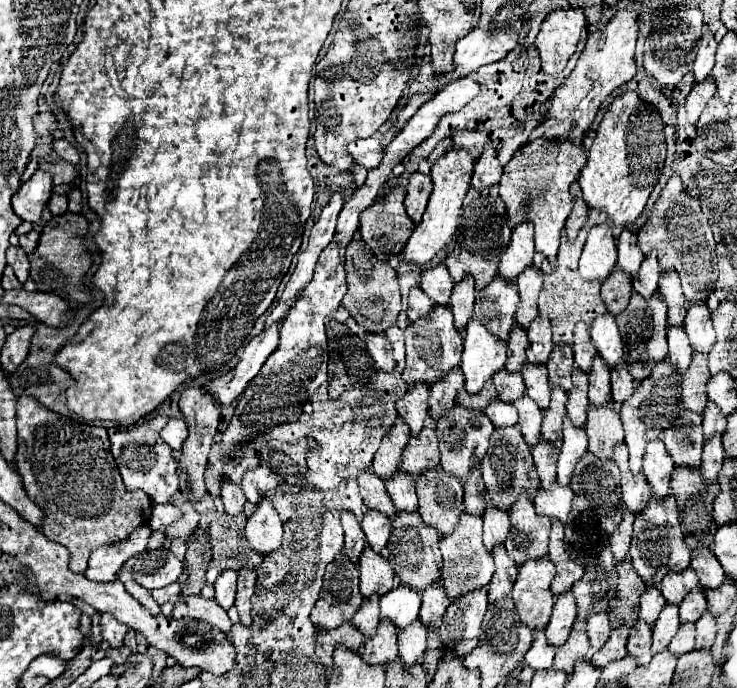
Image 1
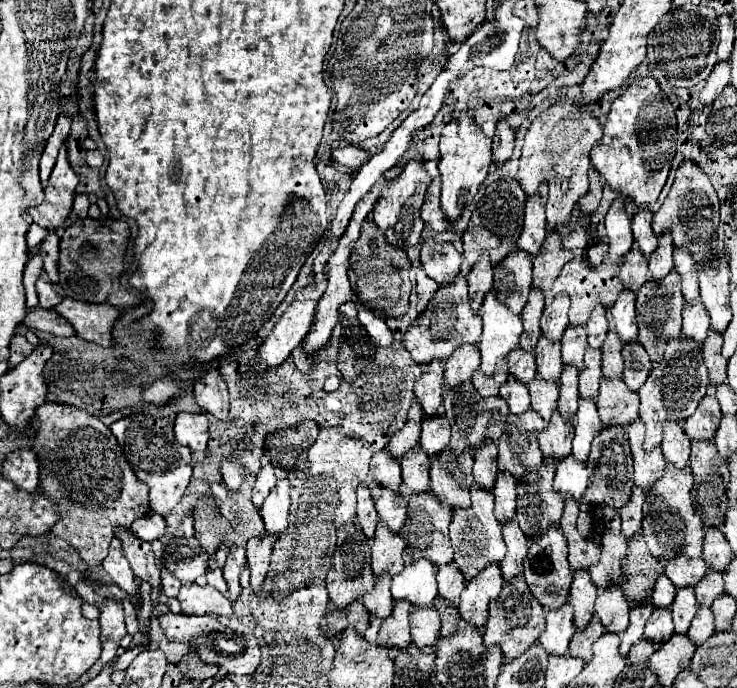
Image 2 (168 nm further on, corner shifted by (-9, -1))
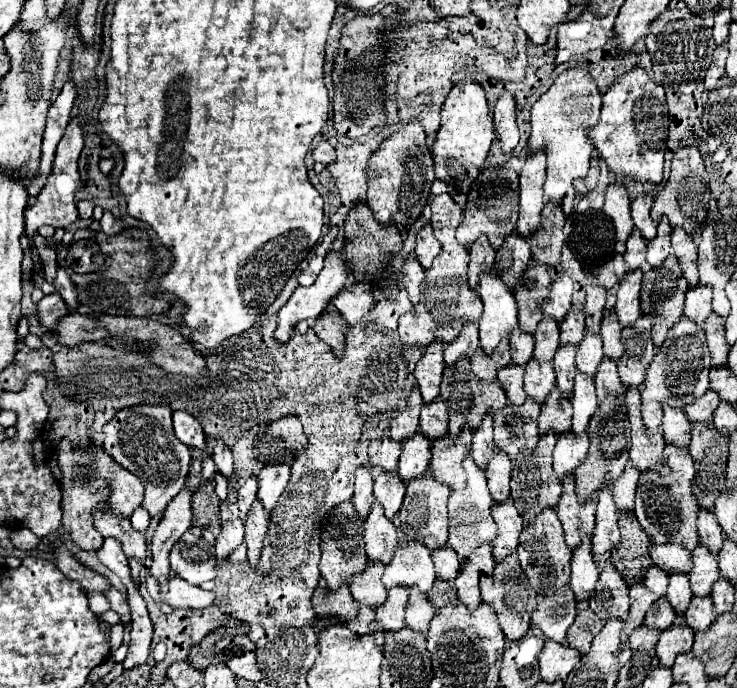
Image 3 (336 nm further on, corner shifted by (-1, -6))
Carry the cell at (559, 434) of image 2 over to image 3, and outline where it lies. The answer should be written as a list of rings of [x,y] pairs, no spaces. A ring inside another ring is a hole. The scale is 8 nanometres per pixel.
[[[552,390],[548,394],[548,400],[544,400],[542,406],[544,408],[538,418],[540,430],[554,430],[558,436],[562,436],[564,432],[570,430],[572,406],[568,400],[564,400],[564,396],[560,396],[560,392]]]

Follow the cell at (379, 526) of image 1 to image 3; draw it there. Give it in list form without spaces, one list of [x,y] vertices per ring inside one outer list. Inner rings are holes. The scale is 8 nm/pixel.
[[[382,472],[374,480],[374,498],[376,498],[376,502],[380,502],[384,516],[388,520],[394,520],[394,516],[398,514],[404,492],[406,492],[406,488],[404,488],[404,482],[400,480],[398,472]]]

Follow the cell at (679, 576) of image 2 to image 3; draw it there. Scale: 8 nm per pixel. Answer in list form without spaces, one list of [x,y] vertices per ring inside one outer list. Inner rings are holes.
[[[680,544],[652,546],[650,556],[652,556],[652,562],[666,574],[672,574],[672,572],[690,574],[692,572],[692,556],[690,552],[684,552]]]

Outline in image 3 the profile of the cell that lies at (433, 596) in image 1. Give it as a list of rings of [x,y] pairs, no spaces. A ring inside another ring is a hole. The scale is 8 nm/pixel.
[[[438,548],[436,552],[432,552],[432,562],[434,562],[434,570],[436,570],[436,576],[444,582],[452,582],[456,576],[458,576],[458,570],[460,570],[460,560],[458,556],[448,548]]]

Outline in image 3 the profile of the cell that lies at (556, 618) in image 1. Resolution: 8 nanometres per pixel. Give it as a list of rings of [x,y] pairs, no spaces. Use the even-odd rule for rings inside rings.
[[[584,540],[584,544],[580,544],[574,550],[574,556],[572,556],[572,580],[570,580],[570,588],[572,588],[572,592],[574,592],[578,602],[588,600],[592,596],[594,586],[598,582],[598,574],[600,574],[598,568],[594,566],[590,550],[592,550],[590,540]]]

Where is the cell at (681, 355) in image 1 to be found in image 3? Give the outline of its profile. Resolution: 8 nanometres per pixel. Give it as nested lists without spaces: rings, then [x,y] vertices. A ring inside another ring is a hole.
[[[696,286],[690,288],[686,292],[686,304],[684,304],[684,316],[694,322],[694,324],[702,324],[708,314],[712,312],[710,308],[710,300],[712,300],[712,292],[708,292],[708,288],[704,286]]]

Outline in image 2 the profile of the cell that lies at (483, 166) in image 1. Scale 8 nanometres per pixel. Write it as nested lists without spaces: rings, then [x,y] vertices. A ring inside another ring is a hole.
[[[502,119],[502,121],[496,125],[494,145],[492,145],[492,159],[494,159],[494,163],[496,163],[498,167],[504,165],[504,163],[510,159],[510,155],[512,155],[512,151],[514,151],[514,139],[516,139],[514,129],[510,127],[508,121]]]

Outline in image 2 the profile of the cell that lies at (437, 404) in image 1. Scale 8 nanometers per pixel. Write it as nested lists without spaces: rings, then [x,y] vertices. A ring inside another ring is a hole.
[[[458,347],[448,359],[446,359],[446,383],[448,387],[460,385],[472,377],[472,373],[480,367],[480,351],[476,347]]]

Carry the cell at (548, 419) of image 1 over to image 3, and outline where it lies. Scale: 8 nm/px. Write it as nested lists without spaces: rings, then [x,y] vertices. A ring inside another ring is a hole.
[[[568,346],[568,348],[558,348],[552,364],[554,364],[554,372],[556,372],[556,388],[562,392],[564,398],[572,396],[572,384],[574,384],[574,376],[576,372],[576,346]]]

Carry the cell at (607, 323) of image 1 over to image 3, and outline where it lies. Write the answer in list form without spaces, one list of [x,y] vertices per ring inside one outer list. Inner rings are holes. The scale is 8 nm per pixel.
[[[640,266],[632,272],[626,272],[620,288],[616,292],[616,306],[614,312],[622,328],[632,326],[640,318],[640,280],[646,266]]]

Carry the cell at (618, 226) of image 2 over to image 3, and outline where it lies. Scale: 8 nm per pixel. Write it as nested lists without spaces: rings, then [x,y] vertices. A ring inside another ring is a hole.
[[[614,182],[606,190],[606,204],[604,214],[612,220],[616,230],[616,240],[626,242],[632,234],[632,220],[630,220],[630,200],[628,192],[622,182]]]

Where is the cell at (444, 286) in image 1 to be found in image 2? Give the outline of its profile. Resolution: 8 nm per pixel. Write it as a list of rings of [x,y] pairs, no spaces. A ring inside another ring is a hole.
[[[428,237],[422,245],[420,261],[428,277],[432,277],[436,283],[448,283],[458,275],[462,255],[456,251],[452,243]]]

